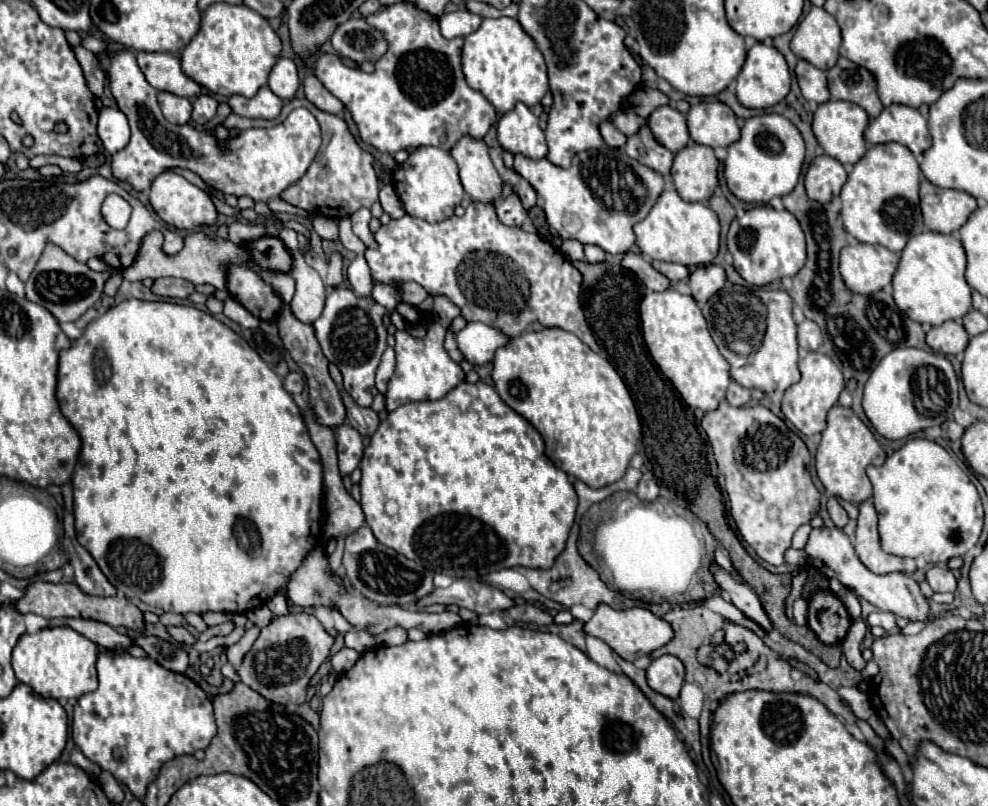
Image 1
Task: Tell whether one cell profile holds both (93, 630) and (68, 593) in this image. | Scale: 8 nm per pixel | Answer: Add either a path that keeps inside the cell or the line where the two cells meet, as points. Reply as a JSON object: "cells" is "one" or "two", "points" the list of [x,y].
{"cells":"two","points":[[61,623],[63,619],[69,617],[85,618],[101,621],[101,623],[107,623],[107,625],[116,628]]}

